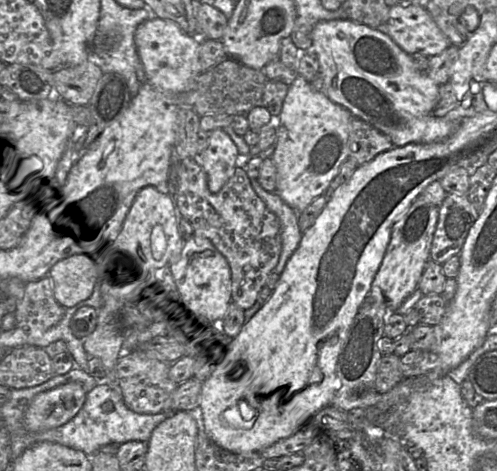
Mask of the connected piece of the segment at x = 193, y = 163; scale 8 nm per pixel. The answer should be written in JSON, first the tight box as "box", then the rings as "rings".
{"box":[175,159,281,310],"rings":[[[199,159],[175,160],[177,190],[175,202],[180,215],[193,227],[194,235],[209,239],[217,250],[225,256],[231,270],[231,299],[243,310],[251,308],[257,300],[258,293],[266,285],[269,274],[276,267],[281,249],[281,229],[278,218],[259,198],[252,188],[245,171],[244,161],[236,166],[234,174],[217,193],[211,193],[207,187],[207,175]]]}

